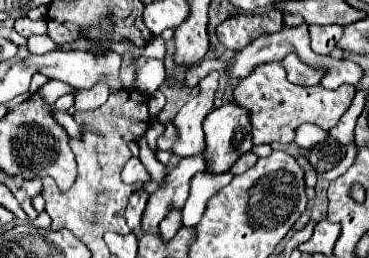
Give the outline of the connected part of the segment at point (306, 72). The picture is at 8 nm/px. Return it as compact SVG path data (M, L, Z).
M289 54L283 59L289 82L299 86L315 86L325 76L323 68L311 68L299 60L297 54Z

